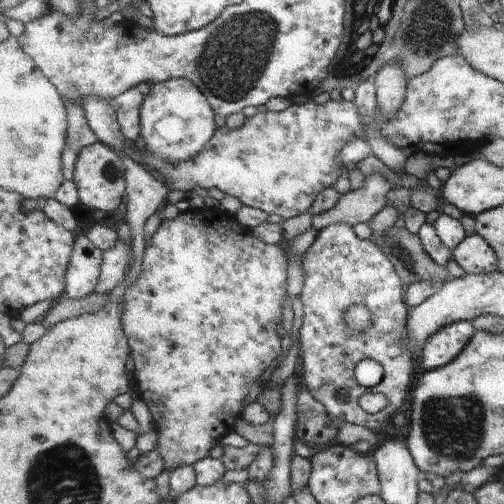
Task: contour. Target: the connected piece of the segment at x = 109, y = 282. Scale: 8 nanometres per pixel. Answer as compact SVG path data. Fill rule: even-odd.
M120 238L115 248L105 252L103 271L93 293L107 295L114 288L117 288L117 285L124 282L126 272L128 271L128 262L133 257L130 245L131 243L124 243Z

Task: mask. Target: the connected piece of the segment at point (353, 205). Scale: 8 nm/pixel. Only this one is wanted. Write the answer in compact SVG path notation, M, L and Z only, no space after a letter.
M379 173L366 176L365 184L357 190L345 193L336 207L312 218L311 228L318 234L333 225L357 226L359 222L367 224L376 214L387 207L387 194L393 188L387 179Z

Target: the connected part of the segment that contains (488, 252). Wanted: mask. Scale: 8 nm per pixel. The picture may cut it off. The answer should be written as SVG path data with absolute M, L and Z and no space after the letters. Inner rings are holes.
M474 234L467 237L452 251L454 260L466 273L484 275L498 270L497 253L482 236Z

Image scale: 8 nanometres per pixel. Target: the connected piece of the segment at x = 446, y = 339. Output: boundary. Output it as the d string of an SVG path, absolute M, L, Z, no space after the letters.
M459 321L442 328L425 343L421 364L432 371L452 363L472 342L476 331L471 321Z

